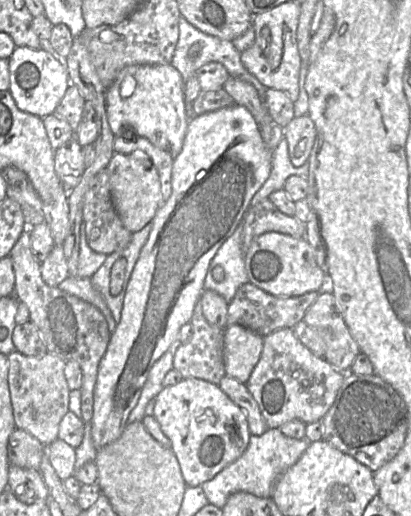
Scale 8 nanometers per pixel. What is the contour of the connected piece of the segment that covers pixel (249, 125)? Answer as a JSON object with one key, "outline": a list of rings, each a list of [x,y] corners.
{"outline":[[[238,104],[189,120],[182,150],[173,163],[171,196],[161,203],[151,221],[152,229],[128,283],[121,319],[111,334],[106,353],[98,367],[91,420],[91,436],[96,448],[112,443],[121,436],[151,367],[179,343],[179,330],[190,322],[195,305],[205,290],[204,281],[211,260],[235,232],[253,197],[270,175],[273,152],[284,137],[283,128],[277,124],[272,125],[272,133],[267,146],[253,115],[246,107]]]}

